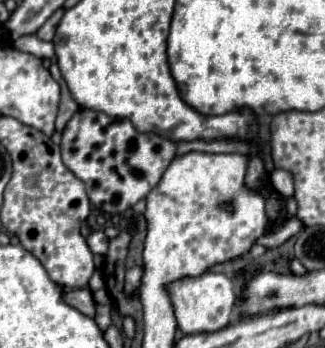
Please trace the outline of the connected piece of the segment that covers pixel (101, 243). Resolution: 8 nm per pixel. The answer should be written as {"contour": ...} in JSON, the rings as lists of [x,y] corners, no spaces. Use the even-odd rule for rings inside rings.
{"contour":[[[94,231],[86,241],[88,241],[88,247],[92,253],[104,255],[108,251],[108,237],[104,235],[104,231]]]}

